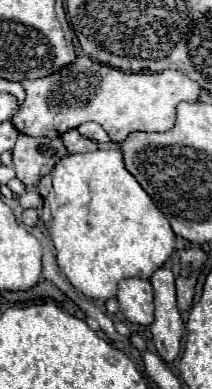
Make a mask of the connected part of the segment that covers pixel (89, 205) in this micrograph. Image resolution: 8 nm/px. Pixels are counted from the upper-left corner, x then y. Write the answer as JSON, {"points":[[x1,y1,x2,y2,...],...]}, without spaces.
{"points":[[99,149,93,153,77,153,61,159,53,171,53,189,47,199,53,213,49,237,57,249,57,265,69,283,87,299,113,299,121,279,149,279,173,253,175,233,167,217,155,207,137,179,125,169,119,149]]}

